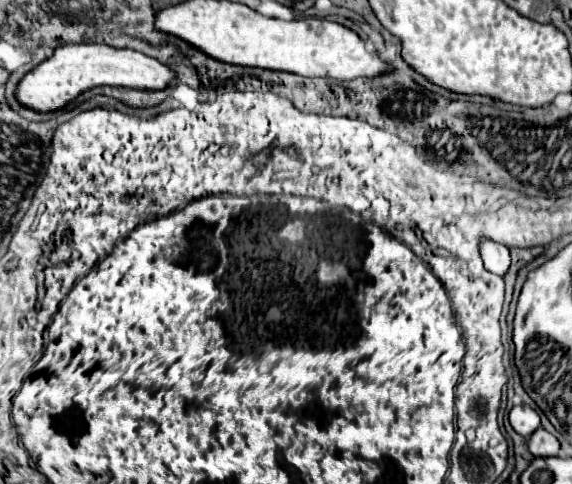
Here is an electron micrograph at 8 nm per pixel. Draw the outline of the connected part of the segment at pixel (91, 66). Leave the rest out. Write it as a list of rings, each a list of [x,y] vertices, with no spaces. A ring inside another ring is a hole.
[[[80,43],[80,45],[62,45],[56,47],[54,53],[44,59],[40,65],[36,65],[30,73],[26,73],[18,87],[16,87],[16,101],[22,107],[40,111],[40,113],[52,113],[68,107],[80,93],[92,89],[92,87],[126,87],[126,89],[140,89],[140,91],[162,91],[174,81],[176,73],[144,55],[132,49],[114,49],[108,45],[96,45],[96,43]]]

